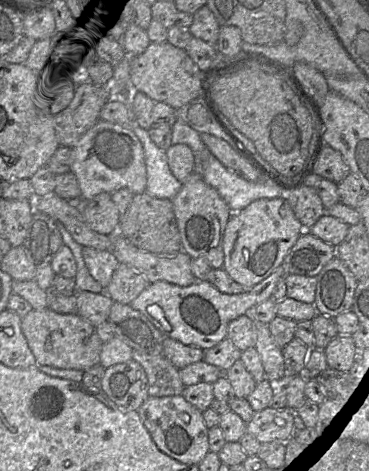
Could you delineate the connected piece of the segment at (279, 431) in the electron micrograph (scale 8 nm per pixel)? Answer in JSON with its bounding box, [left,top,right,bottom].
[246,406,295,443]

